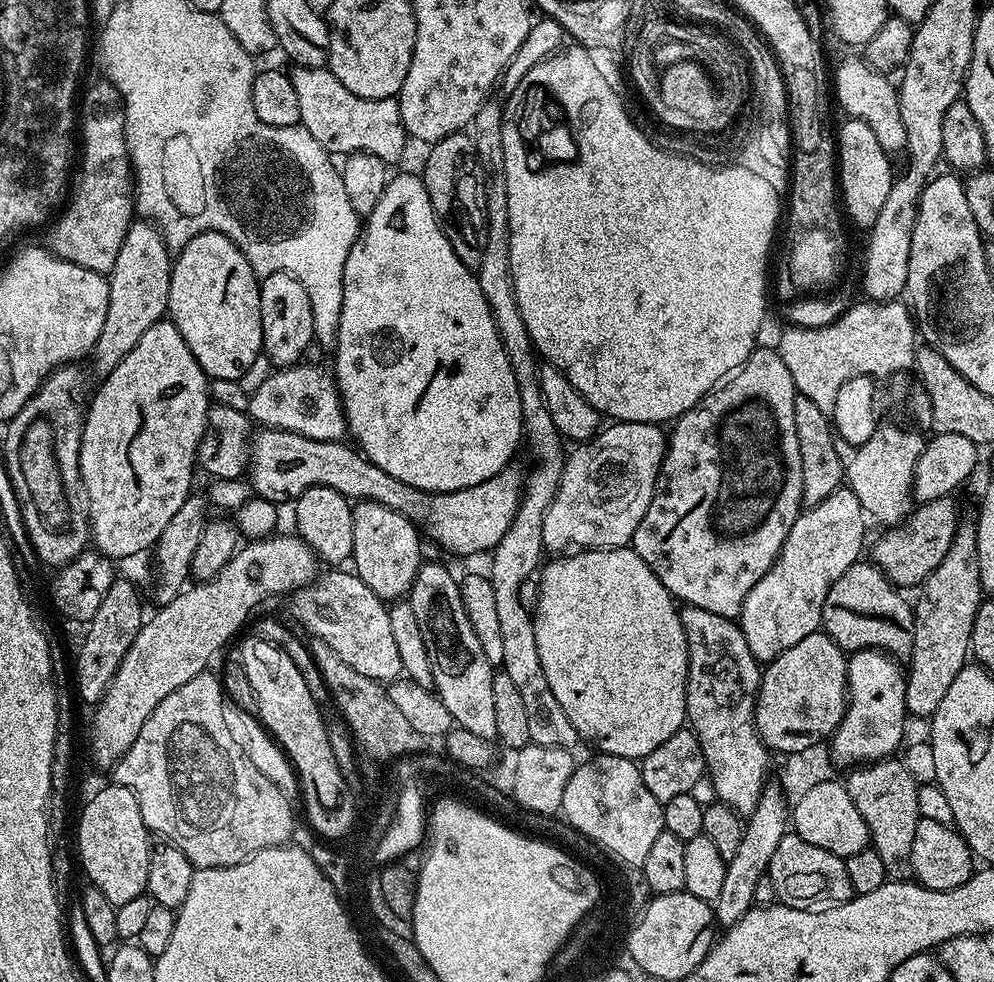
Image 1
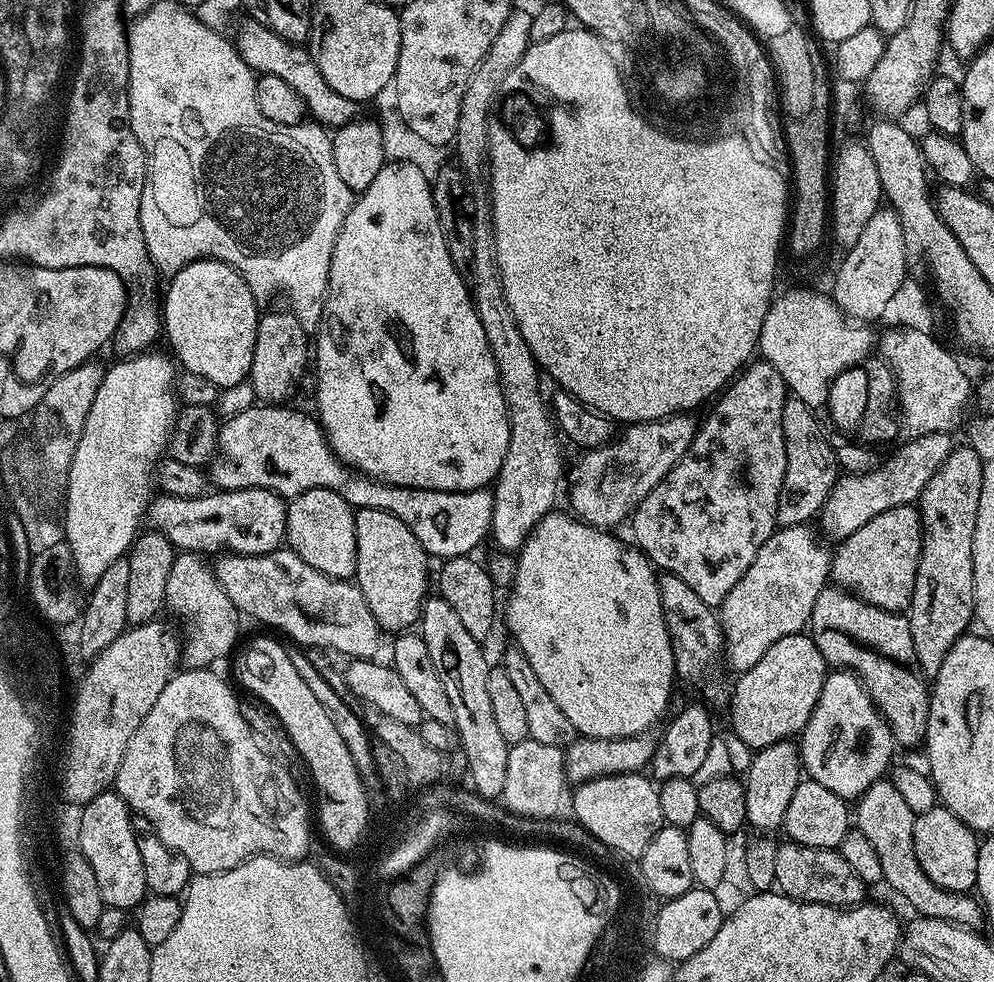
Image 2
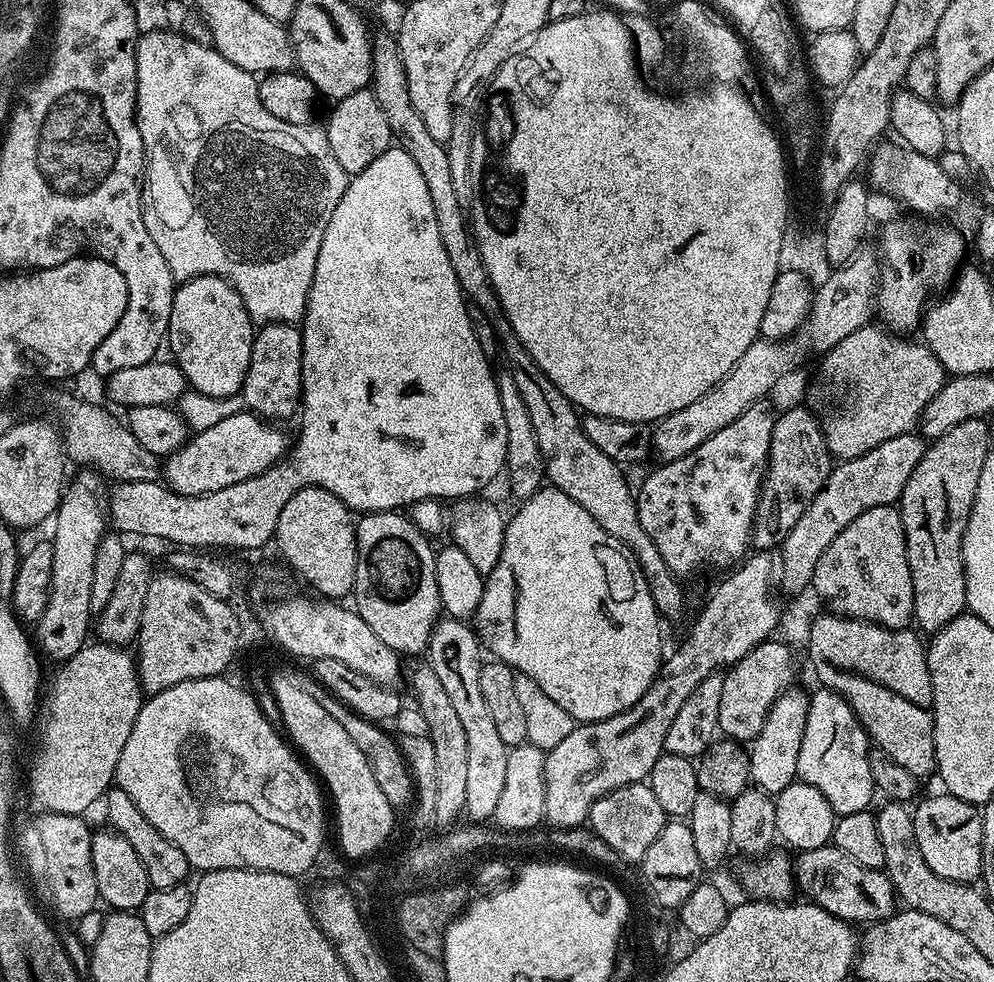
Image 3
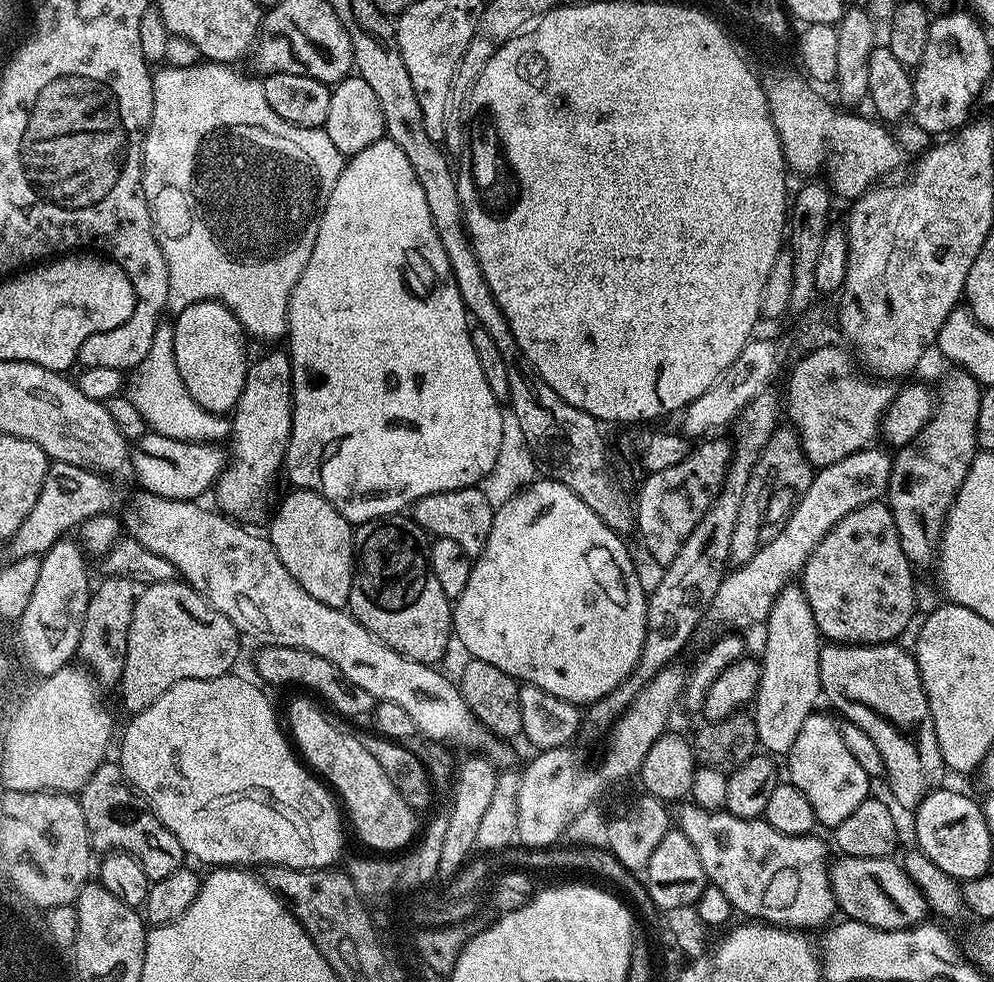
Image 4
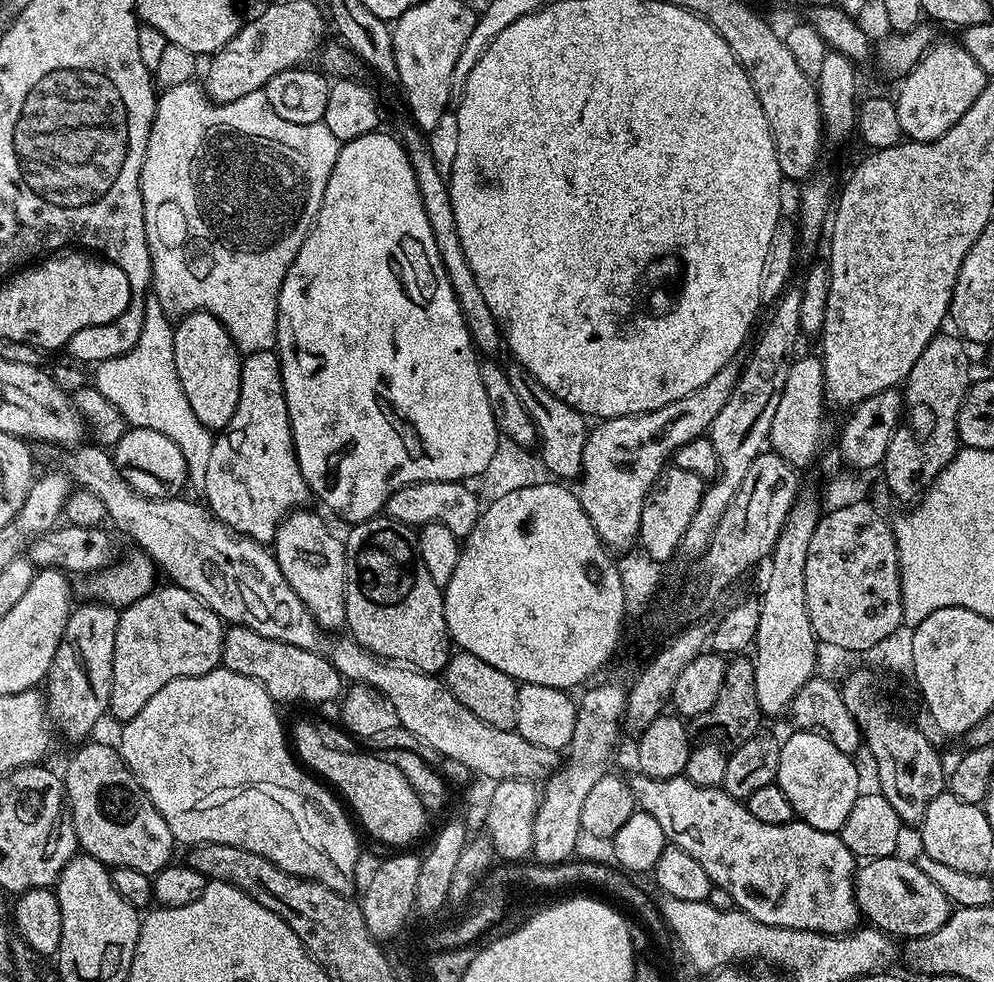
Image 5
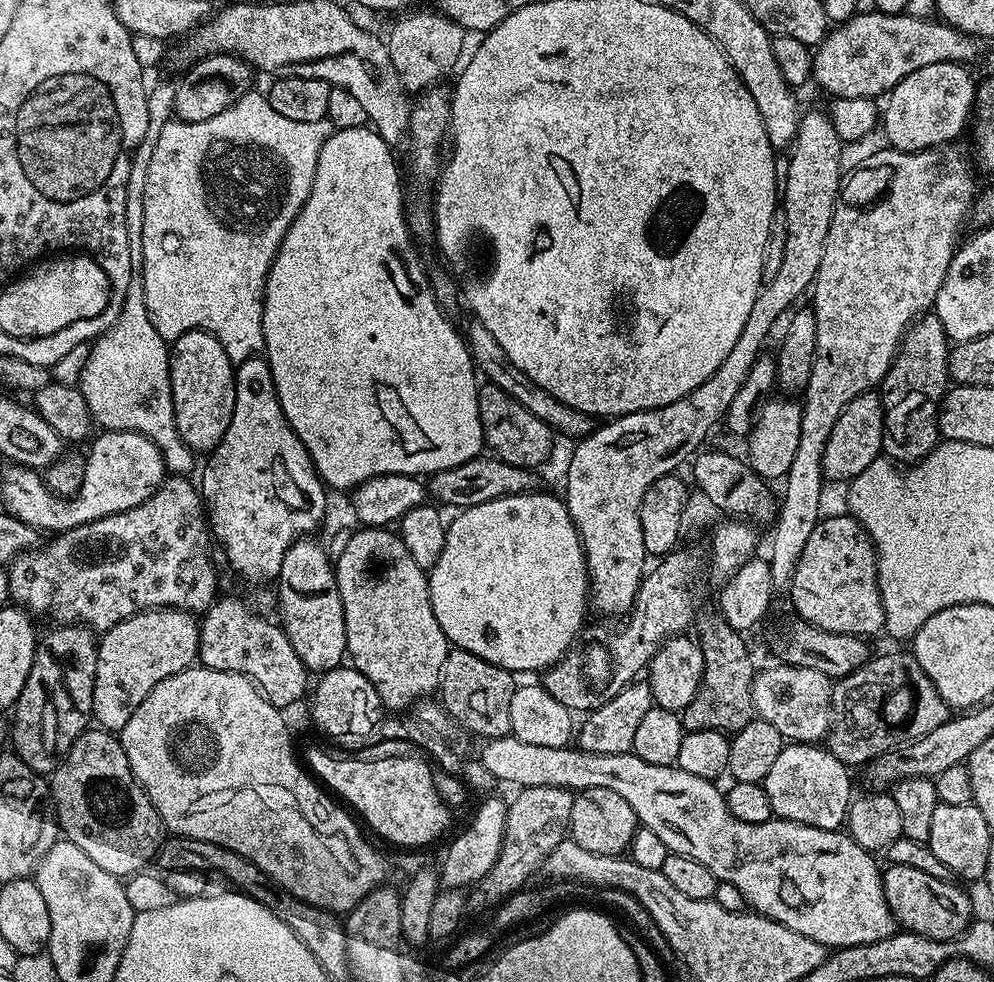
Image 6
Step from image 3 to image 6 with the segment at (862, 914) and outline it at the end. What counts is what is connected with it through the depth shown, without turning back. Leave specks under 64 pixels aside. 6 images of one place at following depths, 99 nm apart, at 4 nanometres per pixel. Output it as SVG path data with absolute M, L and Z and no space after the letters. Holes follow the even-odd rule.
M888 864L882 875L886 902L903 931L935 940L955 940L972 923L972 900L959 888L959 883L934 878L934 874L926 874L926 870L914 870L914 866L897 864Z

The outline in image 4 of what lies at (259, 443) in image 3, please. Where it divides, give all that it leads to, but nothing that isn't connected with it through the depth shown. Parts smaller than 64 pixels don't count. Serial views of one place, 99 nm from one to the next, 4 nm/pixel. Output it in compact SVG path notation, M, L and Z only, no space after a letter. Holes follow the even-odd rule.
M149 431L131 449L130 468L140 479L140 488L154 496L171 500L201 499L204 491L211 489L224 472L226 452L220 444L199 444L198 442L178 442L174 438L159 436Z

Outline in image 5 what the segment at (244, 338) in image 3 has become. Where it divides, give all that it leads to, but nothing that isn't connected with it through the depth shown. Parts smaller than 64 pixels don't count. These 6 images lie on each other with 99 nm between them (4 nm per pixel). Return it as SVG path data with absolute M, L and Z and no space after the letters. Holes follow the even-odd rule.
M192 312L183 317L173 327L174 334L174 366L178 370L178 378L182 382L182 390L186 394L186 402L190 402L190 410L202 426L213 430L228 427L230 418L234 418L234 410L238 406L240 393L240 362L242 354L230 334L208 312Z

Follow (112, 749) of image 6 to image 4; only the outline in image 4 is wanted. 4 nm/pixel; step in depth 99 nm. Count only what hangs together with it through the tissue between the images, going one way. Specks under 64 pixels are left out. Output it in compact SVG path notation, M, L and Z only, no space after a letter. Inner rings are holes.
M119 763L100 764L79 791L78 799L86 818L88 837L97 853L125 852L127 856L133 856L149 881L161 880L166 874L174 874L174 870L185 867L186 857L178 838L162 826L144 797L125 780Z

